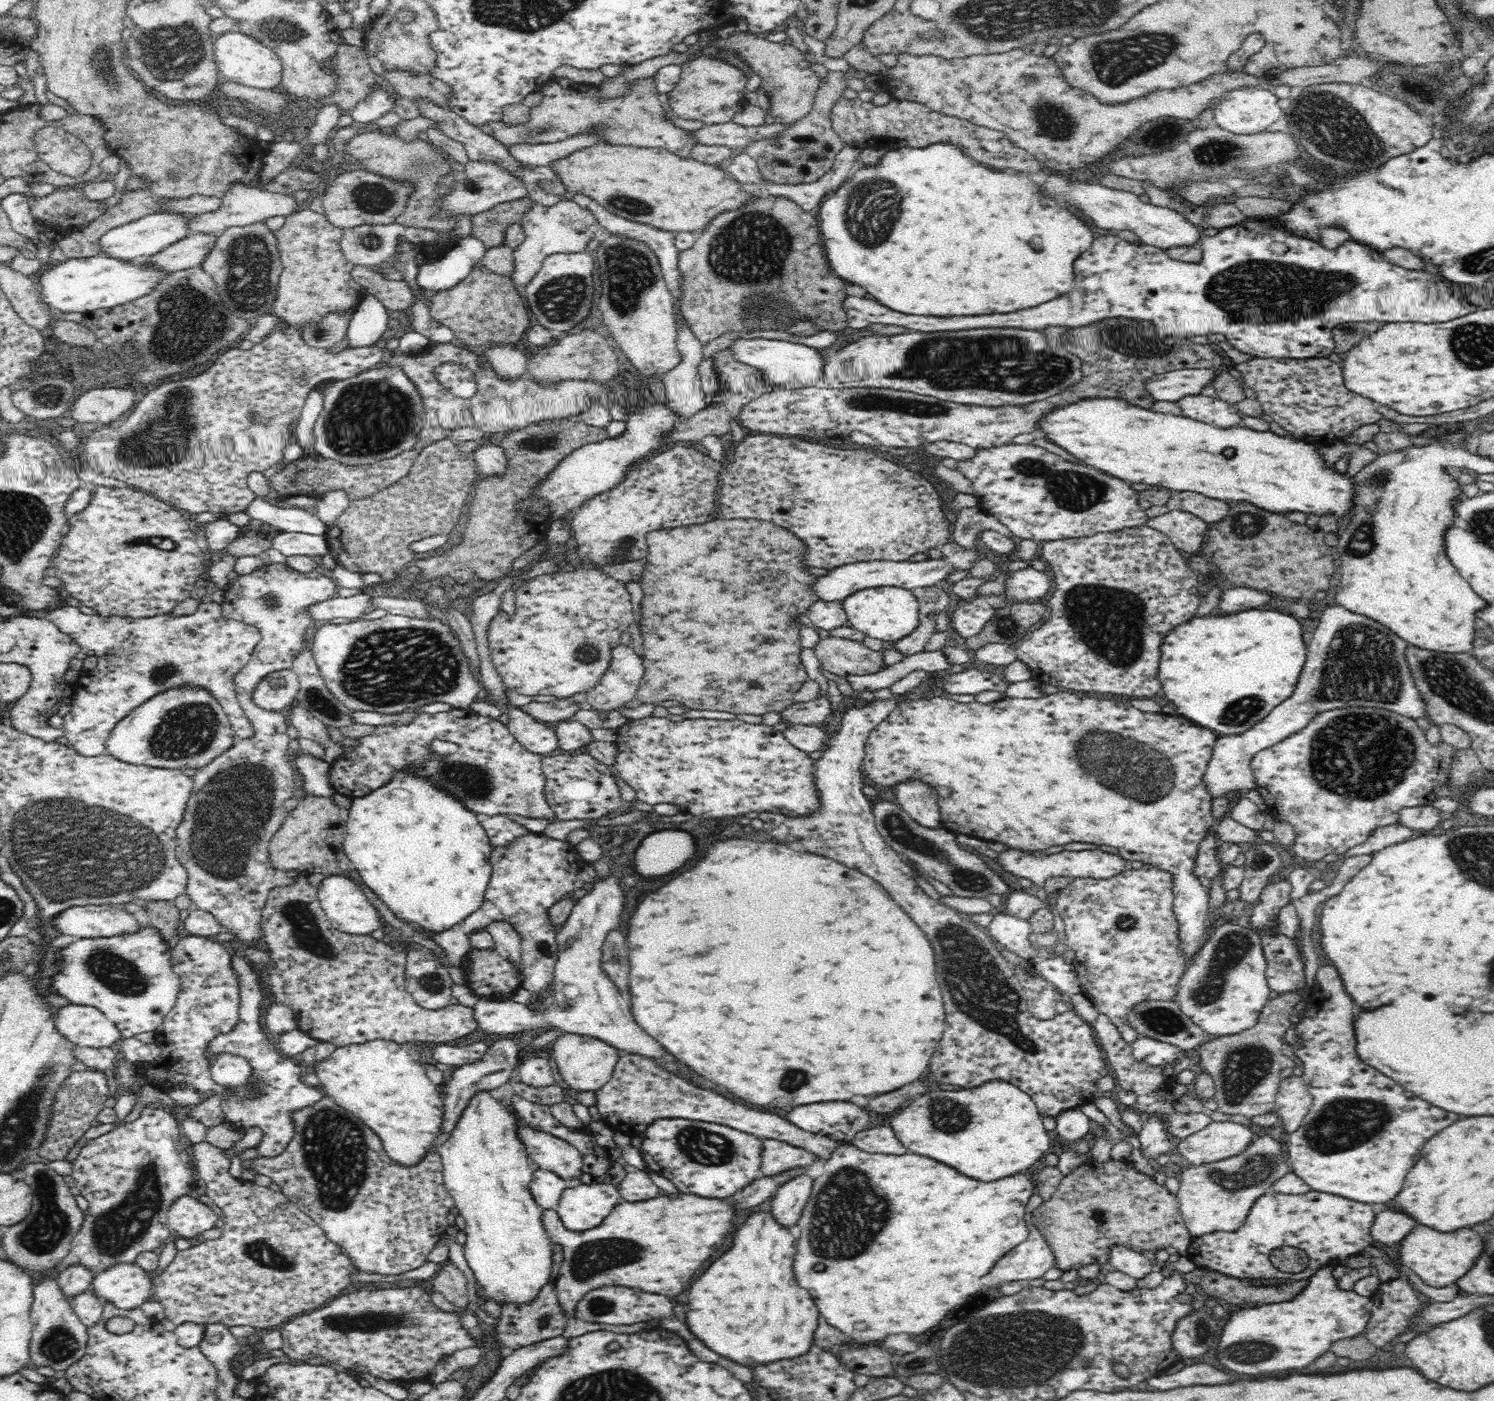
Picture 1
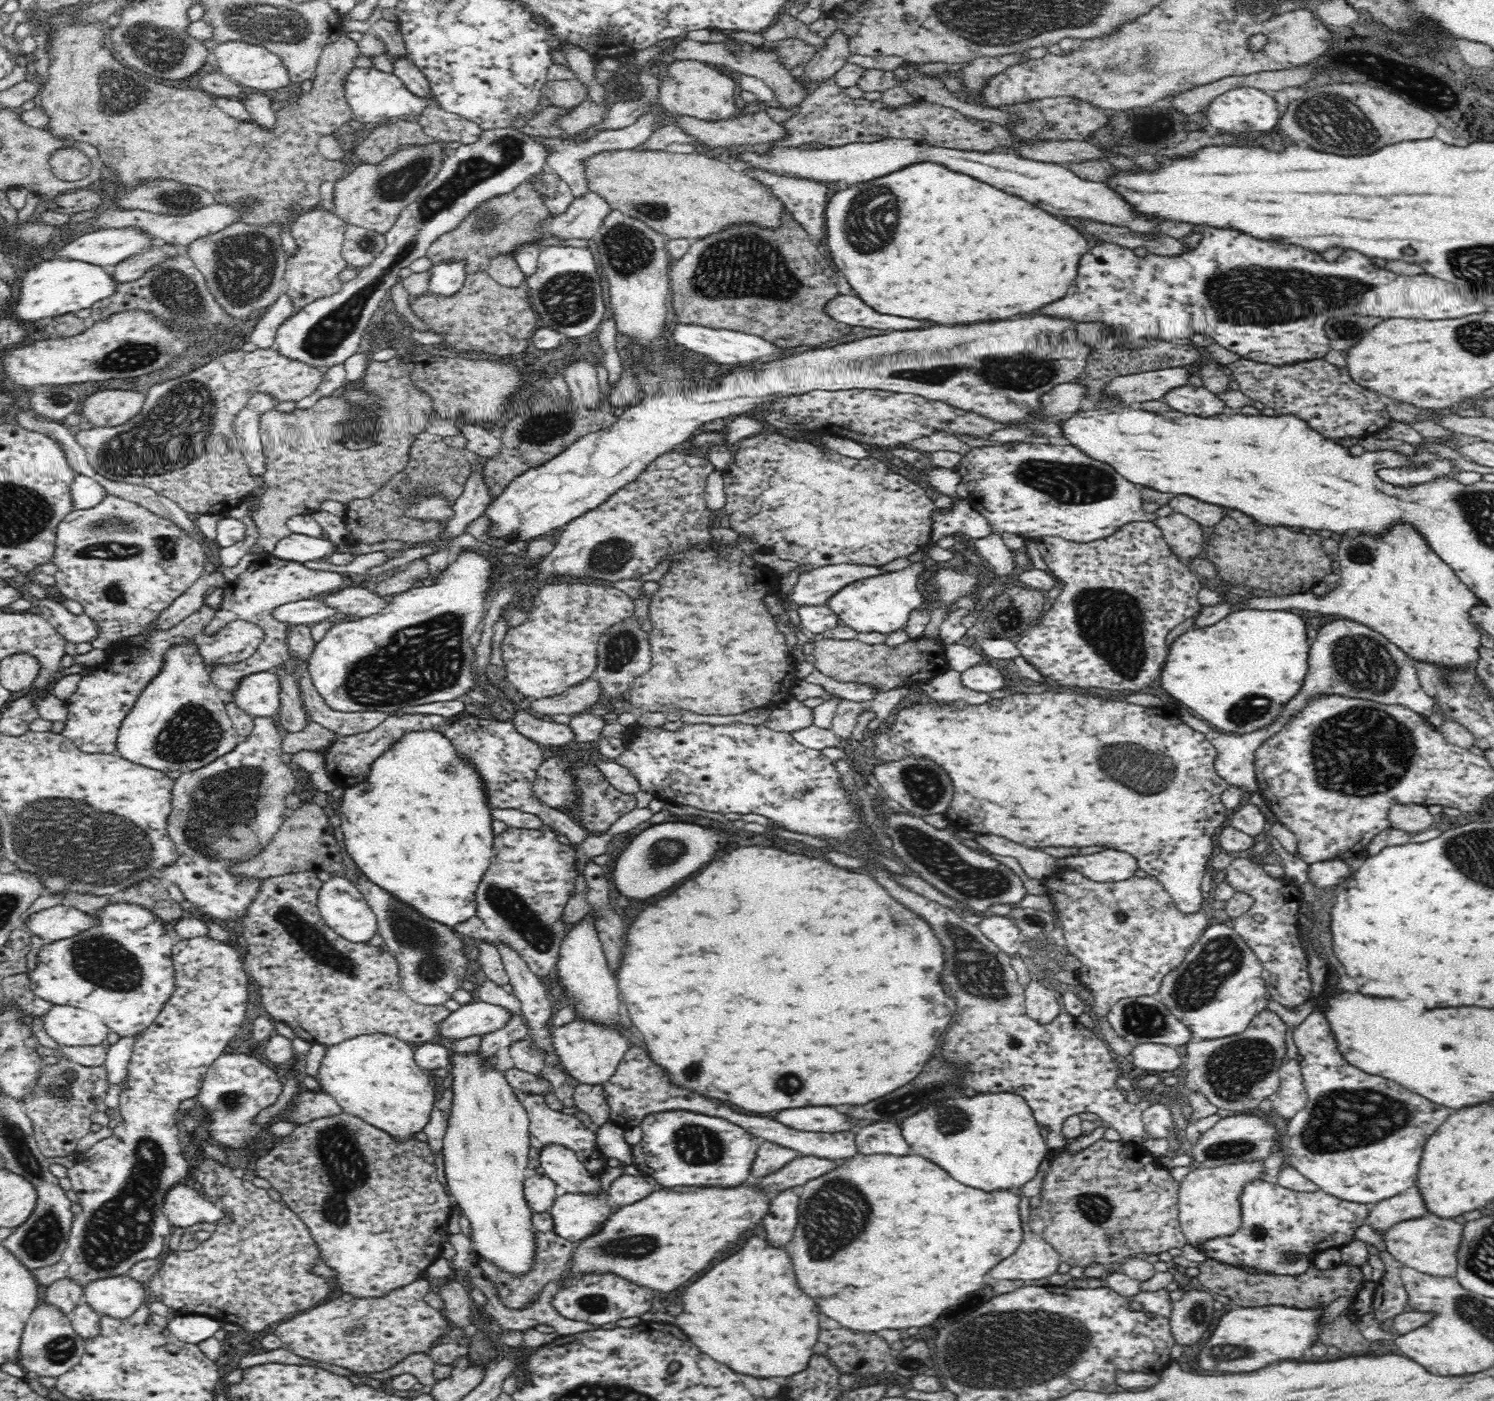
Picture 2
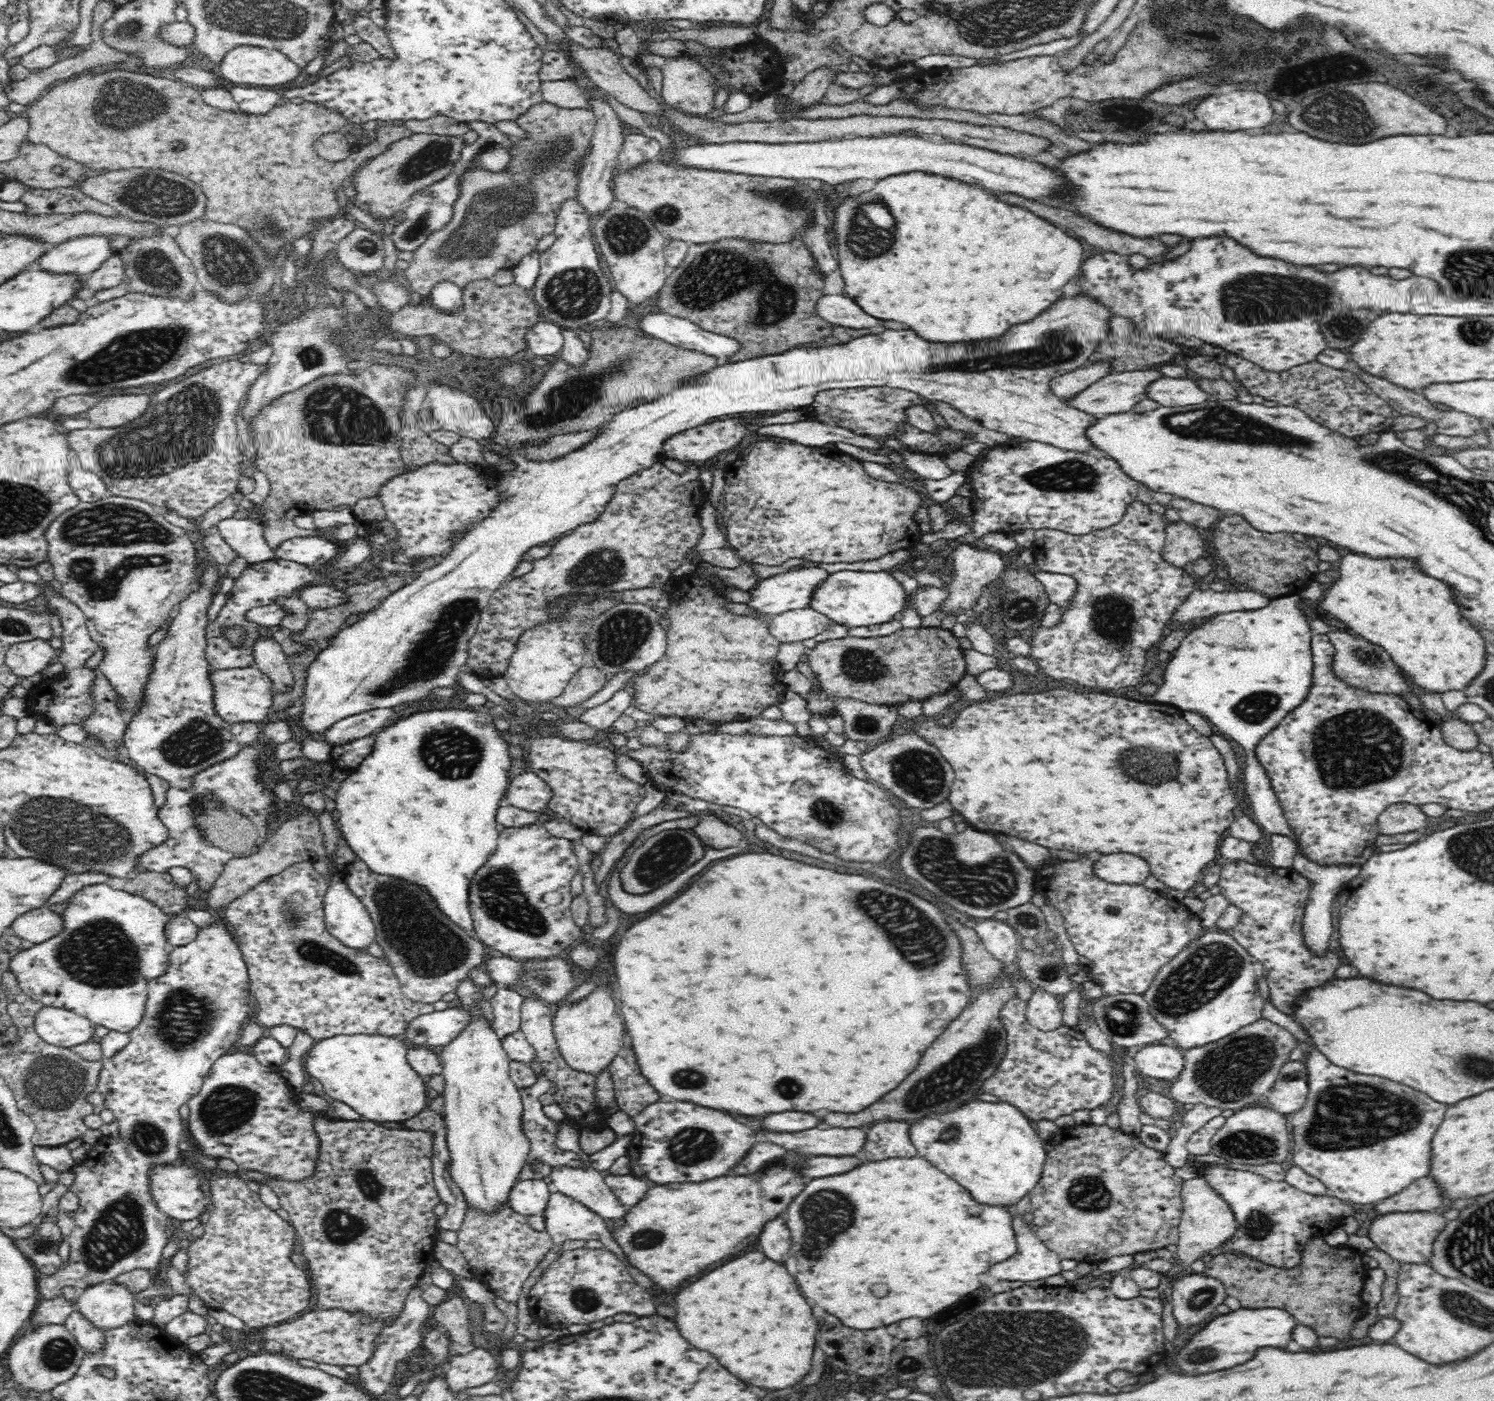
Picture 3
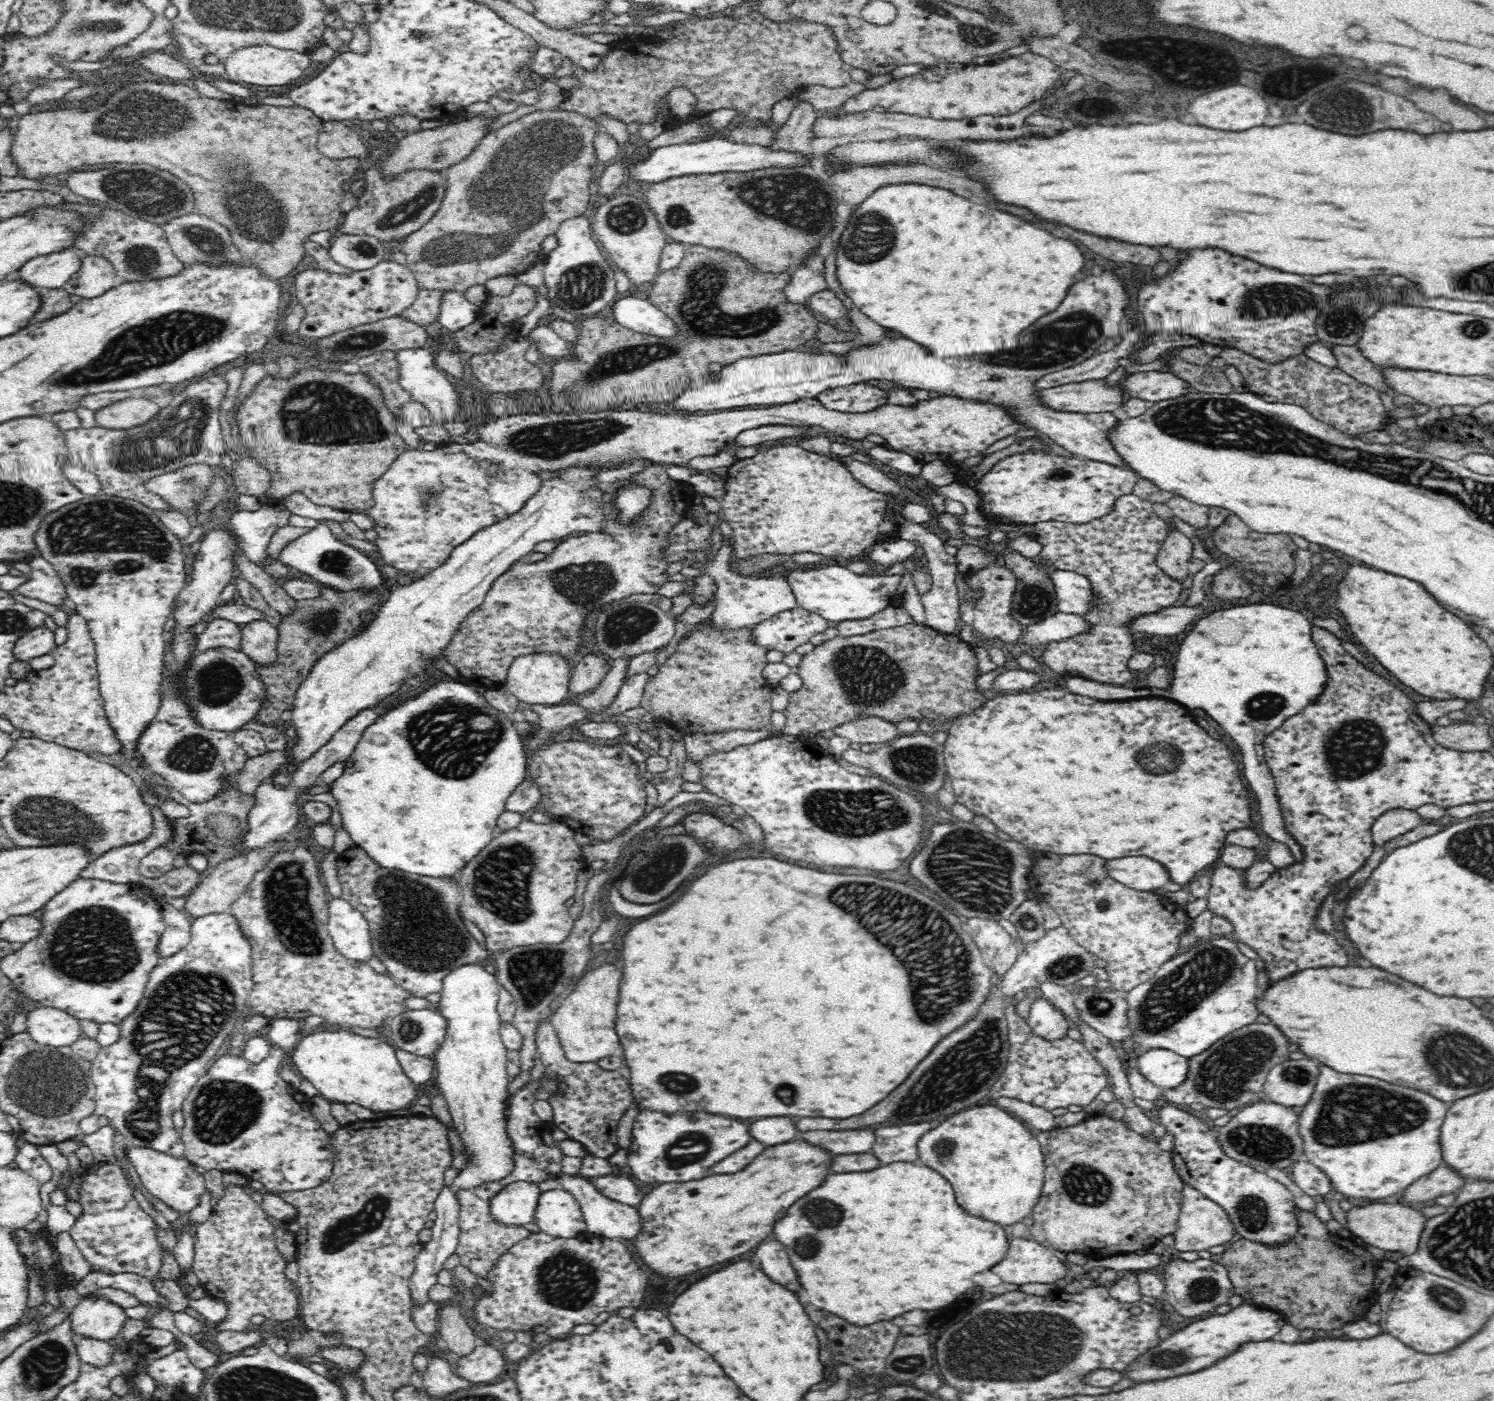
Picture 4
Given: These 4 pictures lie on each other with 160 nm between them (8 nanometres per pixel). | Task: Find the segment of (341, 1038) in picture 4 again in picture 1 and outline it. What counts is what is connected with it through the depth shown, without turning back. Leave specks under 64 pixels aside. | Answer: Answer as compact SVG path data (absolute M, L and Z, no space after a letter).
M370 1040L364 1044L353 1044L336 1047L322 1062L312 1065L319 1078L319 1087L325 1095L331 1097L336 1104L354 1112L364 1125L369 1126L381 1140L388 1159L397 1166L414 1168L423 1163L429 1155L436 1151L436 1138L441 1134L445 1116L444 1096L440 1086L434 1086L420 1063L420 1050L398 1044L389 1040Z

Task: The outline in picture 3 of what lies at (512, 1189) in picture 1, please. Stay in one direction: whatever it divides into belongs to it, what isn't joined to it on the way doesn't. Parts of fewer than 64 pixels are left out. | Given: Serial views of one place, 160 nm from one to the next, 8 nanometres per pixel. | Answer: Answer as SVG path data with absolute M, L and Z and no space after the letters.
M468 978L456 988L460 996L456 1005L470 1009L474 1020L439 1053L445 1080L444 1123L450 1152L449 1173L462 1191L467 1207L485 1216L500 1215L504 1208L510 1208L512 1188L528 1166L531 1152L530 1139L523 1131L521 1095L509 1077L510 1060L490 1021L478 1008L478 999L488 1000L498 987L491 982L482 988Z

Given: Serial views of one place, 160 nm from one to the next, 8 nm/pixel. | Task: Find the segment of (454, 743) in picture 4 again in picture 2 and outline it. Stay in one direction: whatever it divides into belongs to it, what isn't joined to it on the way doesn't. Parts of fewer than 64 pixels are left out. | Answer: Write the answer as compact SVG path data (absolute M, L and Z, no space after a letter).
M410 732L374 764L366 782L343 791L337 811L346 852L361 874L428 920L453 927L476 914L476 892L493 858L491 809L485 803L479 776L466 766L439 732Z

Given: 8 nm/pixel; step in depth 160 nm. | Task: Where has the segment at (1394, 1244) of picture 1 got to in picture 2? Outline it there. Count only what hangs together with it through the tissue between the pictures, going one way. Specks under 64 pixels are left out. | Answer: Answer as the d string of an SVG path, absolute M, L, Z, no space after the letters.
M1408 1188L1408 1192L1404 1192L1400 1196L1375 1203L1370 1210L1368 1224L1374 1230L1386 1232L1396 1225L1427 1215L1428 1212L1425 1210L1423 1200L1420 1200L1420 1194L1416 1192L1416 1188Z

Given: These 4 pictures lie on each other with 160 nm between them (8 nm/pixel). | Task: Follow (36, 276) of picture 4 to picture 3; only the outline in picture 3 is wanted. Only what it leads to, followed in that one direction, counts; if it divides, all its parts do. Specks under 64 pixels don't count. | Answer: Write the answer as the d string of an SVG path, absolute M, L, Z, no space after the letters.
M109 235L76 237L44 252L39 264L41 269L49 272L72 272L88 276L99 270L108 258L118 254L112 244L113 236Z

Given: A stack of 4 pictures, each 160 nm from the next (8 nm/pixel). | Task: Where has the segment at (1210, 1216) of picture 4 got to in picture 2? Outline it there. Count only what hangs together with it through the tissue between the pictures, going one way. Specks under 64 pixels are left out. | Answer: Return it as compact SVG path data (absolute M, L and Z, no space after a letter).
M1264 1159L1240 1161L1232 1164L1223 1164L1219 1167L1193 1168L1179 1182L1177 1209L1184 1235L1188 1239L1190 1248L1204 1244L1205 1241L1216 1239L1219 1236L1230 1236L1242 1225L1242 1203L1240 1196L1244 1194L1247 1184L1256 1180L1268 1180L1267 1164Z

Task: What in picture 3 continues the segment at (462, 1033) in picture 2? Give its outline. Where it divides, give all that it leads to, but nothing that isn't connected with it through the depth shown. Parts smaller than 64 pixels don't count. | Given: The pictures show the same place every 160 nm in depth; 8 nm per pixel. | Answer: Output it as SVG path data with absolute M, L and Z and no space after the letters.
M457 1005L434 1011L412 1020L408 1032L401 1038L416 1046L446 1046L456 1040L472 1024L474 1013Z

